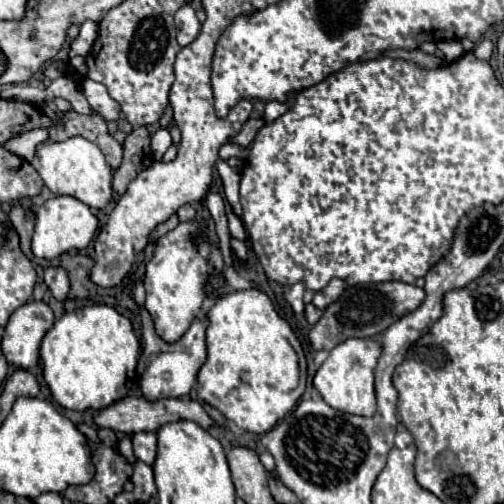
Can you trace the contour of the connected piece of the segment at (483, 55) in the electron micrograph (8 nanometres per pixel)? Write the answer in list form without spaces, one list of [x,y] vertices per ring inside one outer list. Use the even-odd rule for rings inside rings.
[[[482,39],[474,48],[473,54],[480,60],[489,61],[494,49],[493,43],[489,39]]]

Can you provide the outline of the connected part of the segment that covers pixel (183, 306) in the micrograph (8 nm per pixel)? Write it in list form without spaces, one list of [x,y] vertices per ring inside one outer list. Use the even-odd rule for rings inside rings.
[[[180,223],[176,229],[158,239],[154,257],[146,265],[146,309],[152,315],[158,337],[166,343],[176,343],[186,333],[192,319],[200,315],[204,301],[202,285],[212,269],[222,269],[224,265],[218,249],[212,249],[208,243],[196,239],[198,229],[198,223]]]

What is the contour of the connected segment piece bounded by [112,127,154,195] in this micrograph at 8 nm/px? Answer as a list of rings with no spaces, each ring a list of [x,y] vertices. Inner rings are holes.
[[[136,127],[132,133],[124,139],[124,161],[114,171],[112,189],[118,195],[124,195],[128,189],[128,183],[146,167],[154,163],[152,149],[150,149],[150,135],[146,127]]]

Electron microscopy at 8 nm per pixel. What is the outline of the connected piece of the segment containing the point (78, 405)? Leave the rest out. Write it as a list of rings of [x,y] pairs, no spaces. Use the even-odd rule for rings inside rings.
[[[92,305],[64,313],[44,335],[40,345],[40,357],[44,363],[44,381],[52,391],[52,399],[60,407],[76,411],[104,409],[128,395],[128,381],[134,381],[136,375],[134,369],[140,357],[140,341],[134,335],[130,319],[126,319],[108,305]]]

